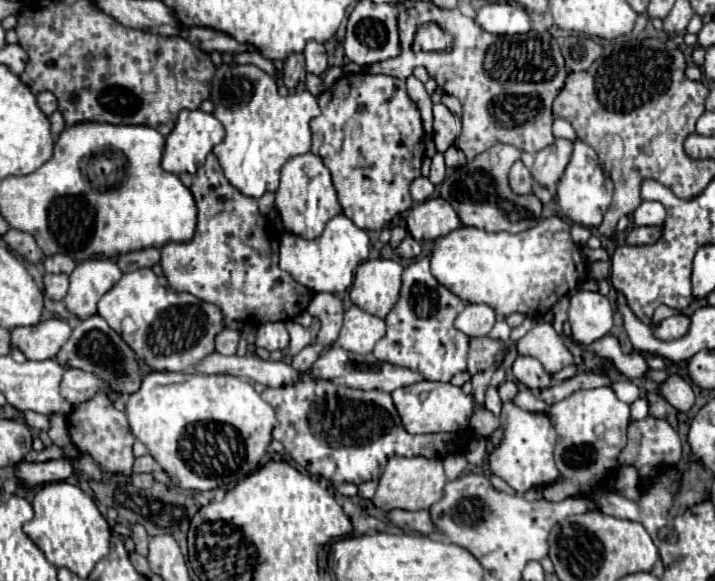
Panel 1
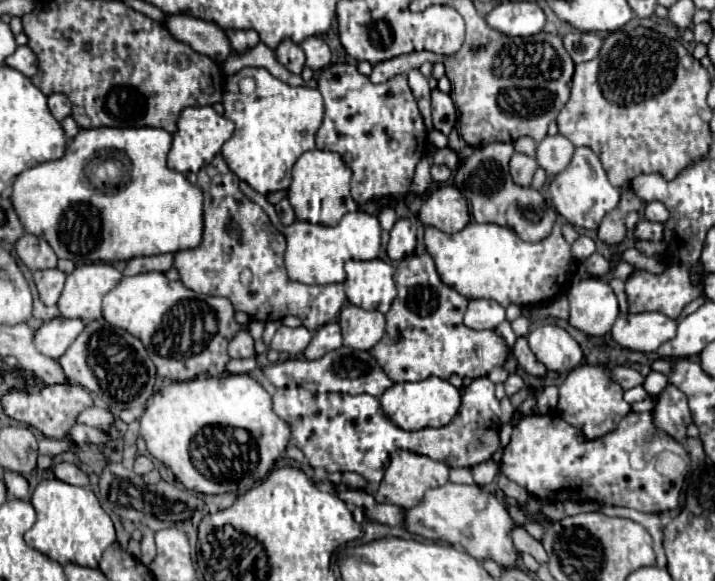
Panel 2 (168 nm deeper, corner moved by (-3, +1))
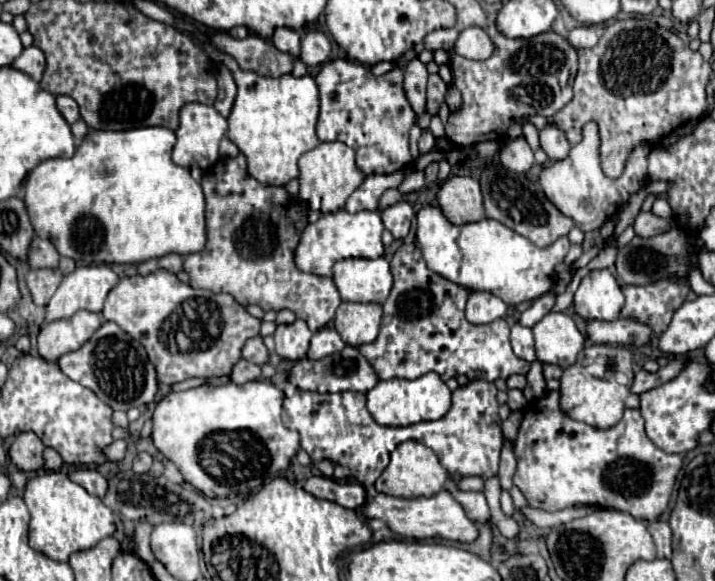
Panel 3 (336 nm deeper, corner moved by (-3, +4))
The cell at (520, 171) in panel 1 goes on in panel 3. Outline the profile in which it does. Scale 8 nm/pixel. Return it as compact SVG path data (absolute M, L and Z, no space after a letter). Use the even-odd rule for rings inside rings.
M517 137L509 143L505 143L503 149L499 151L499 161L505 169L509 169L513 173L525 173L535 163L533 151L531 151L529 143L525 141L525 137Z

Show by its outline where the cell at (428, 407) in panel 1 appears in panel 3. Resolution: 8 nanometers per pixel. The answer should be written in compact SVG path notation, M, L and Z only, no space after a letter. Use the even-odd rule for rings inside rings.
M427 373L419 379L387 379L379 381L377 387L373 387L367 393L367 409L373 415L373 419L379 425L389 425L389 427L405 427L413 425L419 421L433 421L441 419L451 407L451 391L447 385L441 381L437 373Z

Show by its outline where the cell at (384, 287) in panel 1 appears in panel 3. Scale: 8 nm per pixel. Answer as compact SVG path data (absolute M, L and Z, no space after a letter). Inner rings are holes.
M383 257L341 259L333 265L333 281L343 301L383 303L391 291L391 271Z

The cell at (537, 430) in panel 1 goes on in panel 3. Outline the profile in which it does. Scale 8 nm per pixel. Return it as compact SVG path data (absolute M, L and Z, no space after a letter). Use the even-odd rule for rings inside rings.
M549 391L549 397L541 397L533 405L543 409L527 409L513 443L517 457L517 471L513 483L521 489L529 507L545 511L561 511L567 507L591 507L615 509L633 515L641 521L655 521L669 505L669 497L675 485L675 477L683 465L681 455L661 451L647 435L639 409L625 409L621 421L609 429L595 429L585 423L569 419L559 407L559 391Z

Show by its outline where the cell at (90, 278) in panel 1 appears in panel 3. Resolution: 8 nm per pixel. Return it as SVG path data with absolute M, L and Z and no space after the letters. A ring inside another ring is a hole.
M109 265L77 267L63 277L63 283L45 307L45 323L67 319L81 309L99 313L107 293L119 283L119 277Z

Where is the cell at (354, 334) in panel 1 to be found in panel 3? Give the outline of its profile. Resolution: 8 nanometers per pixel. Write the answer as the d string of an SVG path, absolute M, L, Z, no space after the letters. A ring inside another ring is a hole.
M343 301L335 313L335 331L341 339L359 347L373 343L381 325L381 305L379 303L349 303Z

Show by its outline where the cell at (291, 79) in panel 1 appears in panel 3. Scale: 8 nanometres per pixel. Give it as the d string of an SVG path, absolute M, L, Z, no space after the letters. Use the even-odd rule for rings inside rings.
M279 27L275 33L273 33L273 45L285 53L291 53L291 55L299 55L299 35L293 31L293 29L287 29L287 27Z

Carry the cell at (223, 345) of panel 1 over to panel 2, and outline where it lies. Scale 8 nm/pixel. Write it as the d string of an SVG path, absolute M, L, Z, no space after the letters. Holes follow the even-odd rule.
M239 330L233 340L229 342L229 356L231 358L247 358L247 356L255 356L253 350L253 338L249 336L247 330Z

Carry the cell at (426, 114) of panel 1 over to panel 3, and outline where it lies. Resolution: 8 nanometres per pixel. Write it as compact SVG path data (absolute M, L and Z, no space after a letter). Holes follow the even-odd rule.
M415 57L405 65L405 93L417 115L425 111L425 87L427 87L427 69Z

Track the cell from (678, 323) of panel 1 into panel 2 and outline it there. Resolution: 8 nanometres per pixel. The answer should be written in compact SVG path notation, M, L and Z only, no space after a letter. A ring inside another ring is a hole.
M657 312L619 314L611 330L615 342L637 352L655 352L673 334L677 334L677 320Z

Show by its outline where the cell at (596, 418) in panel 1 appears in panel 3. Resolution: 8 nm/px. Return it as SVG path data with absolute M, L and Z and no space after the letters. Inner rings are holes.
M589 345L577 357L577 363L561 375L561 411L575 421L597 429L613 427L623 415L623 403L633 385L633 353L623 345Z

